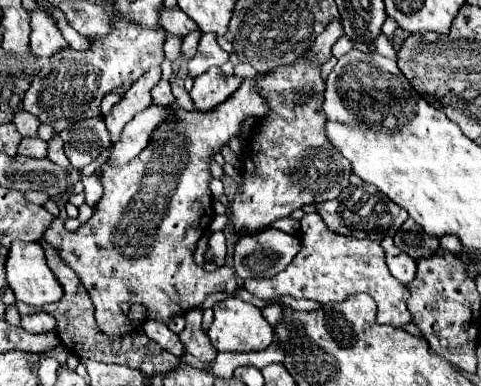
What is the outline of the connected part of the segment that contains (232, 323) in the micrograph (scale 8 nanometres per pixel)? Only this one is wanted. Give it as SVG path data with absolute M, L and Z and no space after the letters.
M230 297L214 305L214 321L208 329L208 337L218 351L262 351L274 341L274 329L262 317L262 311L258 307Z

